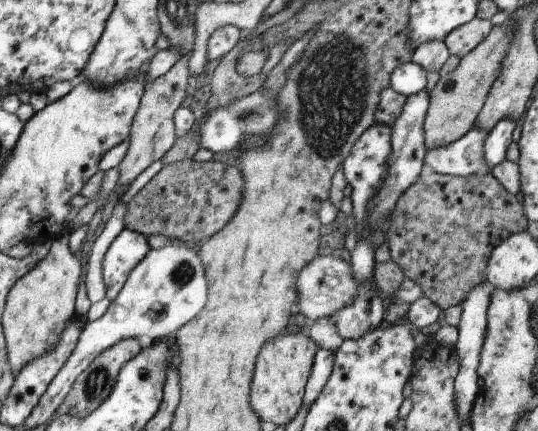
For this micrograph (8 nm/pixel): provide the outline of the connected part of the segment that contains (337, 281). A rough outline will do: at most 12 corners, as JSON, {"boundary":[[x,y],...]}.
{"boundary":[[316,256],[296,279],[294,308],[309,320],[351,305],[349,264]]}

